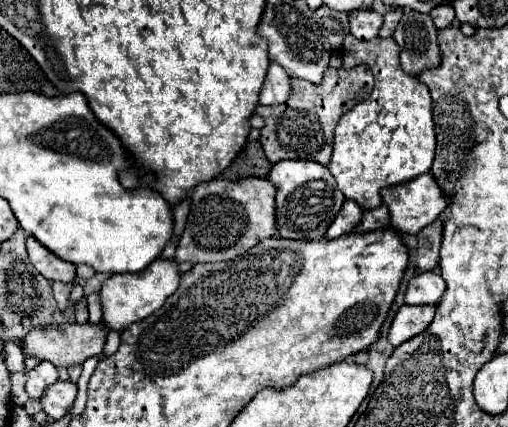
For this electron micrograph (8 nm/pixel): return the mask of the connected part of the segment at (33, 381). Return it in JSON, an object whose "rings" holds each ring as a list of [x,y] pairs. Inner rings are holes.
{"rings":[[[41,361],[37,367],[27,371],[25,375],[27,375],[25,391],[31,399],[39,399],[43,395],[43,391],[59,379],[55,365],[51,365],[49,361]]]}

